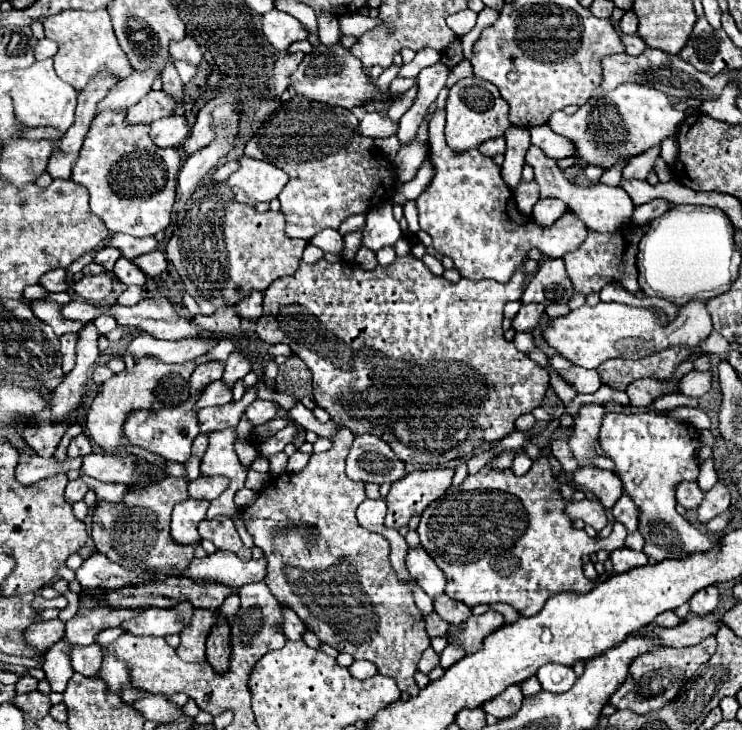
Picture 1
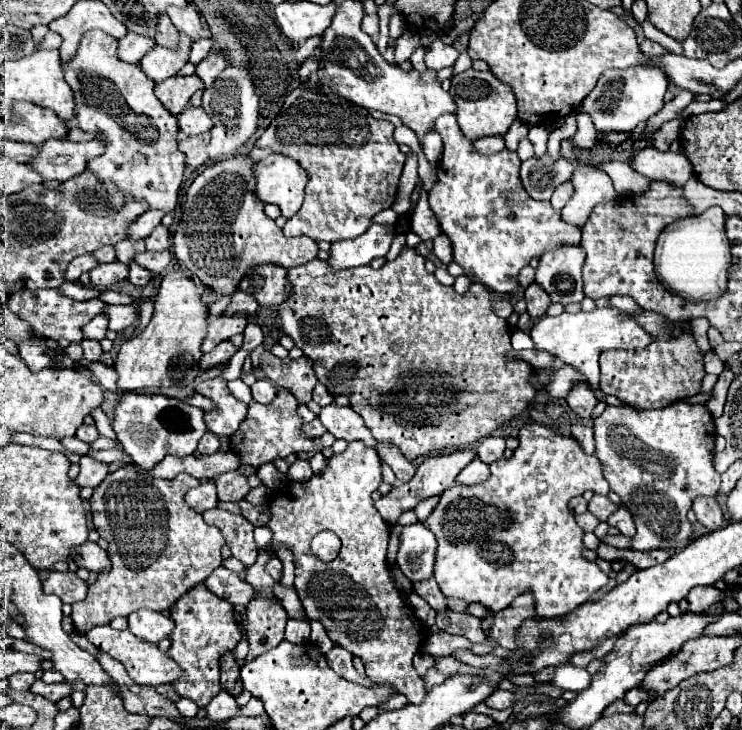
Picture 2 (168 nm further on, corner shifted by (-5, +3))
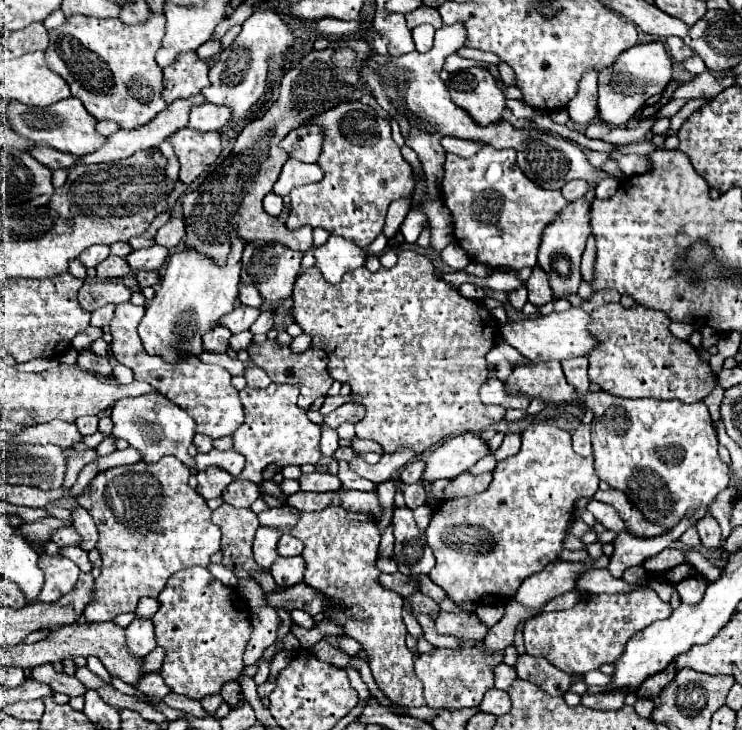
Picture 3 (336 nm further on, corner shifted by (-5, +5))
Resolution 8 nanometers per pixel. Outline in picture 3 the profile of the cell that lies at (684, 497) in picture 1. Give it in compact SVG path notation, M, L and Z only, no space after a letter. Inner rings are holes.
M710 513L696 523L696 529L698 529L704 549L708 549L708 551L720 549L720 525L716 523L716 519Z

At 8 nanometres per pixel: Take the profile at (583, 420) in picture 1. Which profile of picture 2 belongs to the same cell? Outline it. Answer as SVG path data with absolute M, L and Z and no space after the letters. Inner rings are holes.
M578 383L578 385L574 385L572 391L568 393L566 401L568 401L570 409L572 409L576 415L580 415L580 417L584 417L584 419L592 419L592 409L594 409L594 405L596 405L596 397L594 397L592 389L588 389L586 385Z

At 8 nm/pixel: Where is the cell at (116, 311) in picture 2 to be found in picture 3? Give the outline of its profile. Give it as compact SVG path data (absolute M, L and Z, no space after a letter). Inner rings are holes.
M120 303L116 307L116 315L110 321L110 333L114 337L110 343L110 351L114 359L130 367L136 379L150 383L158 393L168 397L178 407L186 411L194 409L192 419L196 421L198 433L208 435L212 439L232 435L238 425L244 423L244 407L240 403L238 391L230 385L230 373L218 365L202 363L198 357L182 357L178 363L168 363L160 355L148 355L136 331L142 317L144 307L136 307L132 303Z

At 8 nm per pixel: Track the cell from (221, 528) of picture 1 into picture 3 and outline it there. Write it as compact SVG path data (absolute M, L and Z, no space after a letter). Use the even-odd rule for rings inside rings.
M222 503L212 513L212 521L222 531L222 565L232 571L260 571L252 557L252 541L260 525L256 513L252 509L236 509L228 503Z

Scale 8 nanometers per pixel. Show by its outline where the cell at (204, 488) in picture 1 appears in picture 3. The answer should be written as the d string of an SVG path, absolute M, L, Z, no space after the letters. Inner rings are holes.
M234 479L226 489L222 499L234 507L250 507L260 497L260 491L250 481L238 481Z

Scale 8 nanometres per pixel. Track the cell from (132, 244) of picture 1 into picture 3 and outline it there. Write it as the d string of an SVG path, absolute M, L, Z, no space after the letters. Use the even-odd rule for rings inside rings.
M170 219L164 227L158 229L156 243L166 247L166 249L172 249L182 241L182 237L184 237L184 221L182 219Z

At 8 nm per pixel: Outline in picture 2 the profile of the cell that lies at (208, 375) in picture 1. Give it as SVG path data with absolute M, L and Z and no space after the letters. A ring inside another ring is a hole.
M224 341L220 345L216 345L210 353L202 355L200 359L200 369L206 371L206 369L212 369L212 367L218 367L218 365L224 365L230 361L230 357L236 353L236 347L230 343L230 341Z

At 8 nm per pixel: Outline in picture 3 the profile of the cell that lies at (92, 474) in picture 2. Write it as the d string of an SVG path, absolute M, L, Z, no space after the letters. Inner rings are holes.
M128 447L124 451L114 451L108 457L98 457L98 465L100 465L100 471L104 471L110 467L118 467L118 465L132 465L132 463L138 463L140 459L142 459L140 453L136 453L136 449L132 449L132 447Z

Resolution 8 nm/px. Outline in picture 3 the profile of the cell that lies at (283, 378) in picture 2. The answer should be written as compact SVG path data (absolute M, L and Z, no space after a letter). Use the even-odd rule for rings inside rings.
M268 339L266 343L250 343L246 351L250 359L262 367L274 383L290 383L300 387L300 409L308 409L318 397L324 397L334 383L328 373L328 355L318 347L310 347L304 353L294 353L290 347L280 345L276 339Z

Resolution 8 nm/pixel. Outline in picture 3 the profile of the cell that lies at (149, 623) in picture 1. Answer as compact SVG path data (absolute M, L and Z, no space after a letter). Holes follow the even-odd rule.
M134 619L126 629L128 653L136 659L144 659L152 649L156 649L154 625L148 619Z

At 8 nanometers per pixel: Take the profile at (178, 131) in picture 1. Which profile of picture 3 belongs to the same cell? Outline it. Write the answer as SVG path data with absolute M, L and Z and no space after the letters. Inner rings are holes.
M204 103L200 107L194 107L190 113L188 127L196 131L220 131L232 117L232 109L224 105L212 105Z

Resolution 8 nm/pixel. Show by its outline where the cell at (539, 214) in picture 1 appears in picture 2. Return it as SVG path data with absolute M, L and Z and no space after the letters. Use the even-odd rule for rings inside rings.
M568 181L568 183L562 183L560 187L556 187L556 191L552 193L550 203L552 203L554 209L562 209L570 197L572 197L572 183Z

